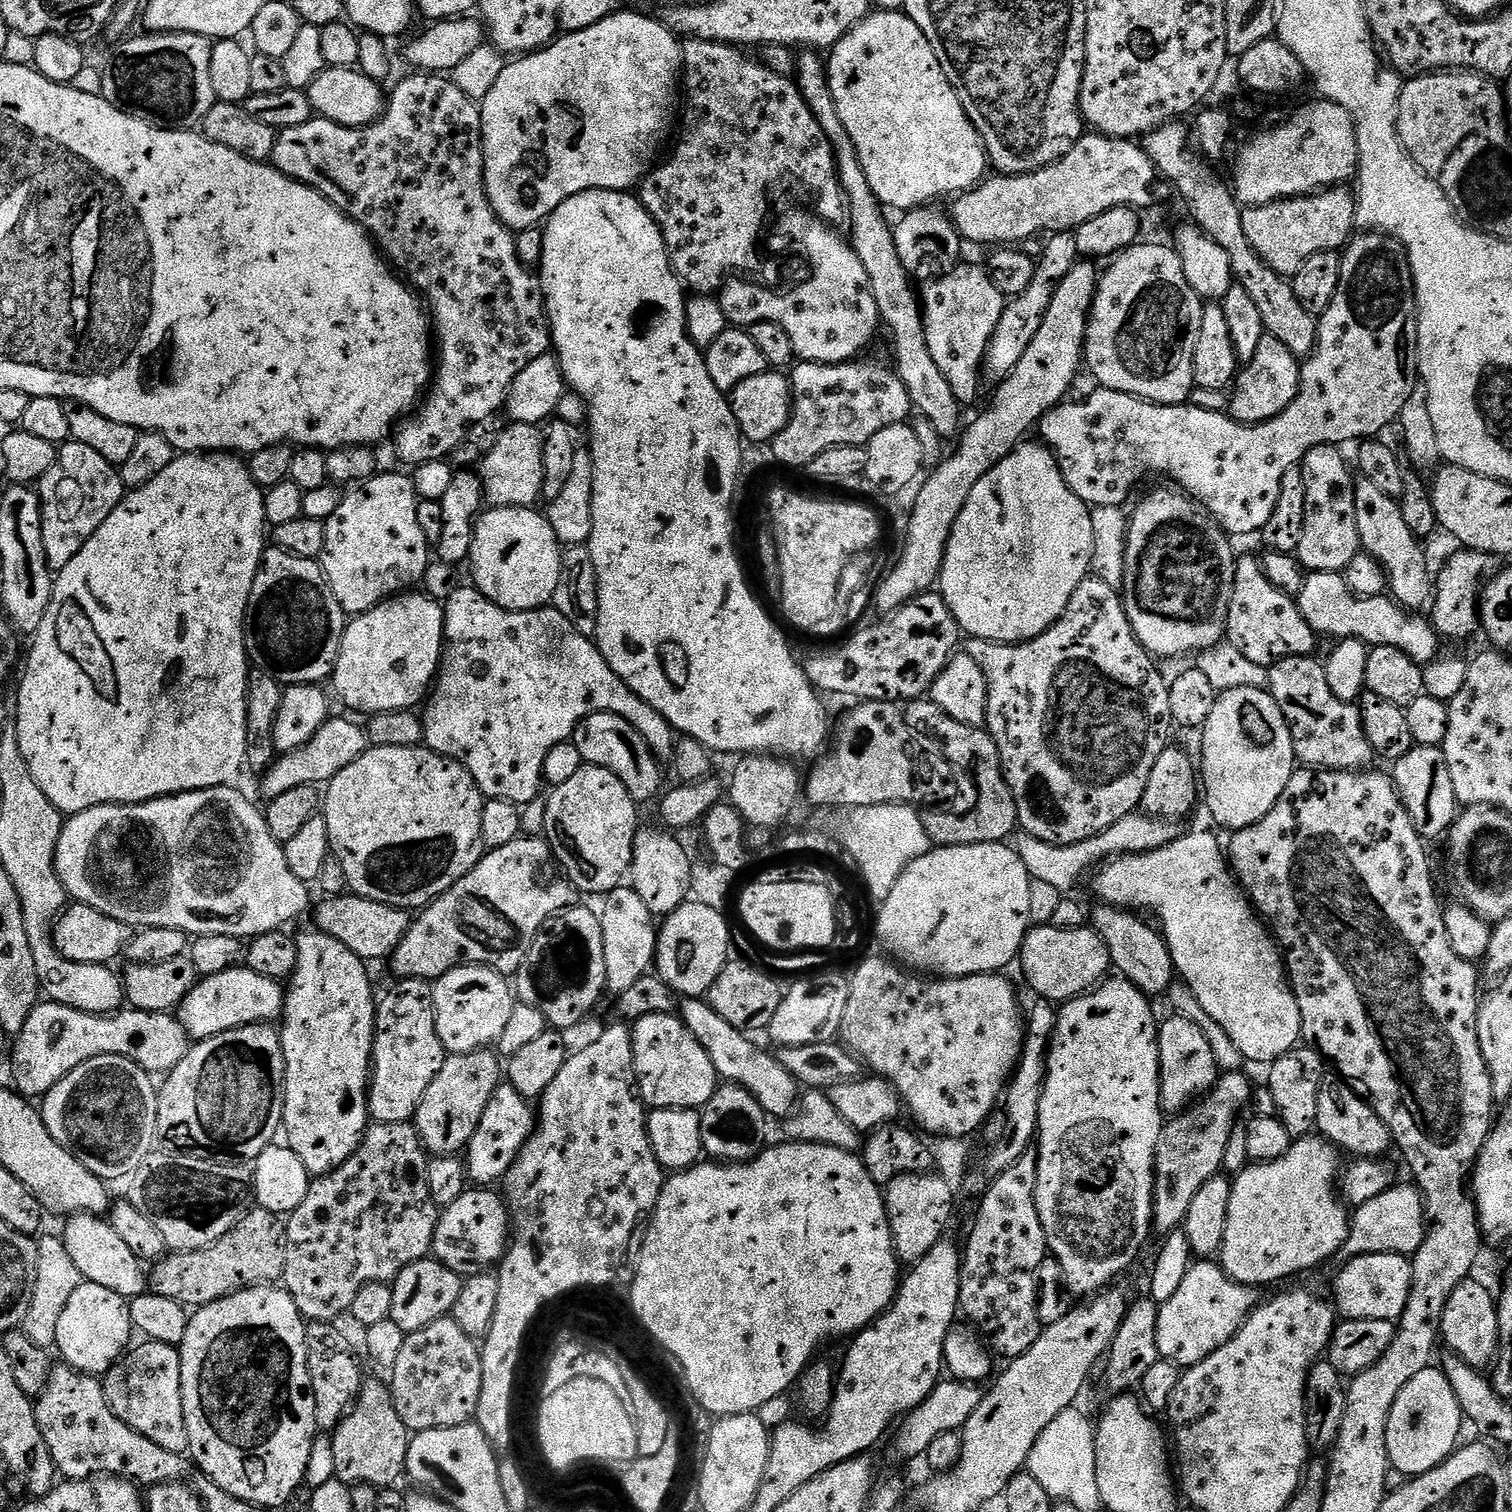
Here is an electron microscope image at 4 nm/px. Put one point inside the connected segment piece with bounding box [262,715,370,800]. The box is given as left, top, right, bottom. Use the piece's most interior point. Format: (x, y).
(339, 741)

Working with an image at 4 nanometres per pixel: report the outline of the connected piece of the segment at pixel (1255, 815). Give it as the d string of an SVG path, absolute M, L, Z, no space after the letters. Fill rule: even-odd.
M1263 687L1221 691L1214 710L1210 710L1202 735L1204 741L1200 744L1199 763L1202 765L1202 796L1208 799L1209 814L1227 830L1239 830L1261 820L1272 809L1274 802L1278 802L1282 790L1286 790L1286 782L1290 782L1298 764L1292 745L1292 729L1274 702L1272 693Z

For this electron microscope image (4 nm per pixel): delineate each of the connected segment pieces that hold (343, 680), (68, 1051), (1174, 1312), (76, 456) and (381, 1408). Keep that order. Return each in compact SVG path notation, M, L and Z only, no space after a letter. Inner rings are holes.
M397 594L383 600L377 608L359 613L347 621L336 669L330 677L330 684L336 687L346 707L367 714L406 712L415 709L415 704L419 705L429 695L436 673L440 670L440 657L444 651L444 605L427 594L412 595Z
M40 1002L12 1048L12 1080L15 1091L25 1098L43 1098L70 1070L90 1058L121 1056L133 1060L149 1074L172 1071L190 1047L190 1037L179 1019L166 1012L117 1011L115 1014L83 1012L65 1004Z
M1198 1260L1188 1268L1173 1298L1160 1307L1158 1338L1162 1341L1162 1356L1181 1370L1202 1362L1214 1350L1226 1346L1243 1326L1249 1313L1260 1302L1259 1292L1251 1285L1231 1281L1223 1268L1212 1260Z
M69 439L68 443L59 445L56 453L54 466L46 470L46 474L38 481L38 491L40 494L40 513L42 514L42 546L46 550L46 562L53 573L59 574L67 564L90 542L94 530L114 514L114 510L120 505L120 501L126 495L126 487L117 465L106 462L98 450L91 446L82 446L82 442Z
M376 1380L368 1384L367 1381L361 1387L356 1403L330 1438L335 1479L349 1486L368 1484L377 1490L391 1489L395 1480L405 1475L409 1439L409 1430L402 1418L398 1418L398 1410L392 1404L389 1385L379 1384Z

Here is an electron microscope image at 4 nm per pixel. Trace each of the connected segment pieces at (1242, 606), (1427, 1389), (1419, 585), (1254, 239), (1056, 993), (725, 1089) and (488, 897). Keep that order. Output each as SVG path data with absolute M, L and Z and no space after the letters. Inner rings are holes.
M1241 555L1236 561L1236 573L1234 574L1234 594L1228 611L1227 643L1233 644L1250 662L1264 667L1272 667L1282 658L1292 656L1309 656L1315 653L1317 633L1302 618L1297 601L1286 594L1282 594L1266 579L1263 565L1259 559L1252 556Z
M1429 1366L1422 1370L1422 1374L1410 1378L1406 1386L1402 1386L1402 1394L1394 1402L1388 1419L1386 1430L1386 1446L1388 1447L1388 1462L1395 1471L1401 1472L1405 1478L1415 1478L1434 1470L1439 1464L1443 1464L1458 1447L1456 1439L1460 1436L1460 1422L1462 1413L1458 1398L1451 1389L1450 1382L1444 1376L1439 1367Z
M1360 478L1354 490L1354 519L1358 521L1361 549L1381 565L1387 576L1387 591L1393 600L1409 610L1420 610L1434 596L1434 572L1428 569L1424 544L1411 532L1402 516L1399 500L1392 500L1374 482Z
M1333 186L1312 193L1311 196L1293 196L1291 200L1276 200L1273 204L1244 208L1242 211L1242 230L1250 238L1250 246L1264 259L1279 276L1291 278L1310 258L1319 252L1334 252L1343 249L1353 239L1356 228L1356 196L1348 193L1344 186Z
M1085 926L1078 930L1036 927L1029 927L1024 945L1020 947L1018 965L1039 999L1053 1002L1074 1000L1091 992L1109 975L1112 959L1108 947L1092 927Z
M727 1082L721 1083L700 1112L703 1155L722 1164L746 1164L766 1147L764 1131L770 1123L758 1098L748 1088Z
M521 838L510 842L510 846L502 846L501 848L494 848L485 851L484 855L480 857L480 861L474 866L474 870L470 870L470 874L466 874L459 880L459 882L453 886L450 890L446 890L436 900L433 900L431 904L427 905L419 913L420 916L411 921L408 925L408 932L402 938L402 942L392 951L390 957L390 963L392 968L397 972L397 977L405 980L426 980L429 982L435 982L440 977L445 976L450 970L460 967L462 964L482 964L485 968L492 968L495 972L501 974L515 974L522 966L522 962L526 958L526 954L530 950L530 946L534 942L534 938L538 934L538 930L558 912L563 912L566 908L571 908L577 903L578 893L573 888L572 883L569 882L561 873L560 865L556 863L556 857L552 854L552 847L548 844L547 840L543 838L539 839L527 839Z

